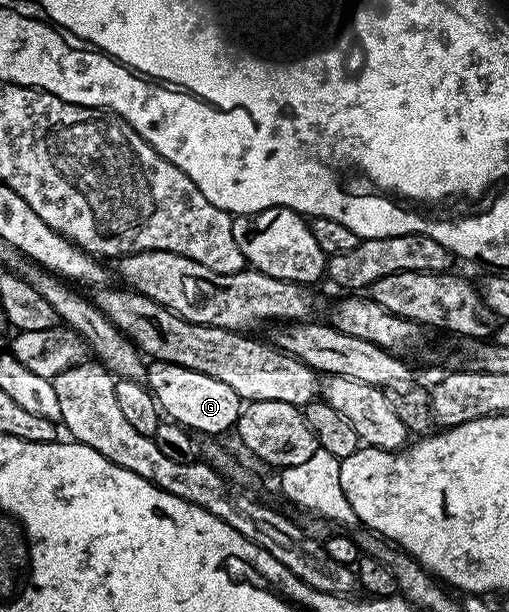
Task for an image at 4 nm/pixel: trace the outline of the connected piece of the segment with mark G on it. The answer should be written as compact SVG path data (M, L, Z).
M153 360L145 369L144 383L147 385L149 393L157 400L157 407L172 423L188 428L190 433L206 432L209 438L217 438L220 432L225 432L236 425L238 418L243 411L243 401L231 386L226 386L224 382L219 382L219 378L210 378L207 374L199 374L199 370L187 370L187 366L175 366L171 362Z

